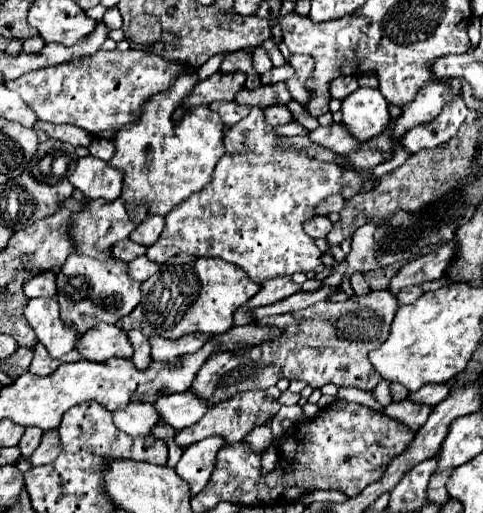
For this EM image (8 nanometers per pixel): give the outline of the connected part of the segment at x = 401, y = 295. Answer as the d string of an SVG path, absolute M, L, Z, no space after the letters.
M407 287L407 289L401 289L395 297L397 297L397 301L403 305L403 303L413 303L413 301L417 301L421 295L423 295L421 287Z

